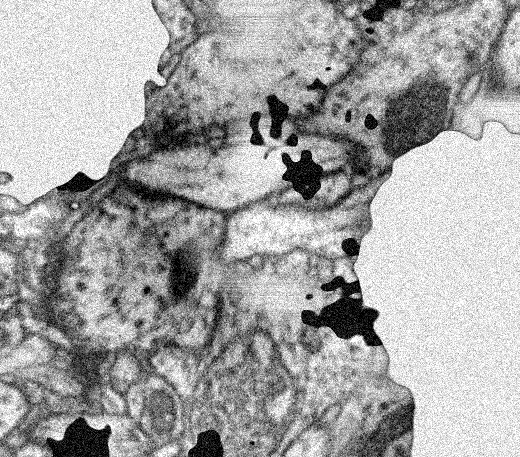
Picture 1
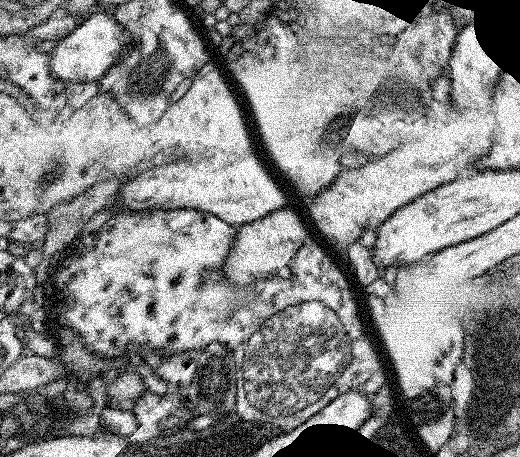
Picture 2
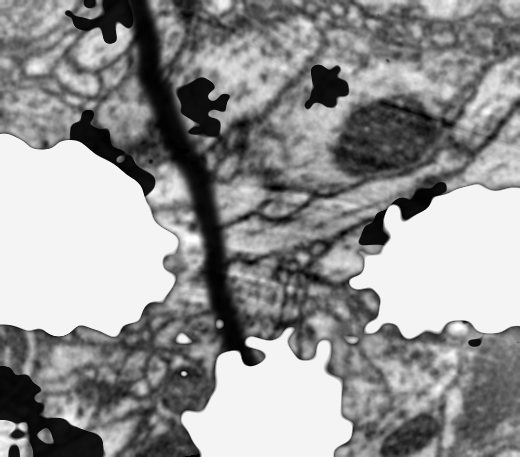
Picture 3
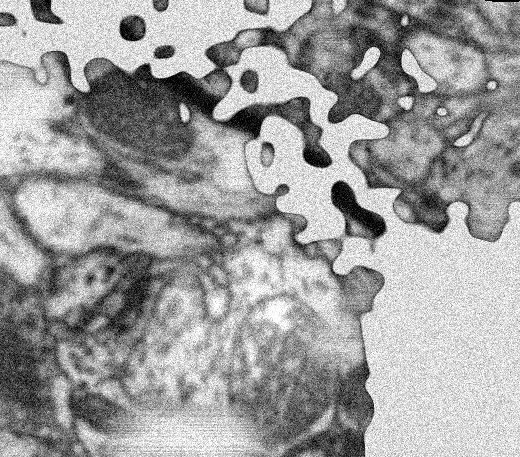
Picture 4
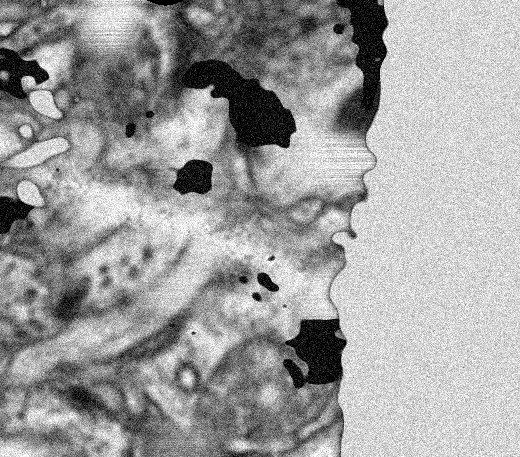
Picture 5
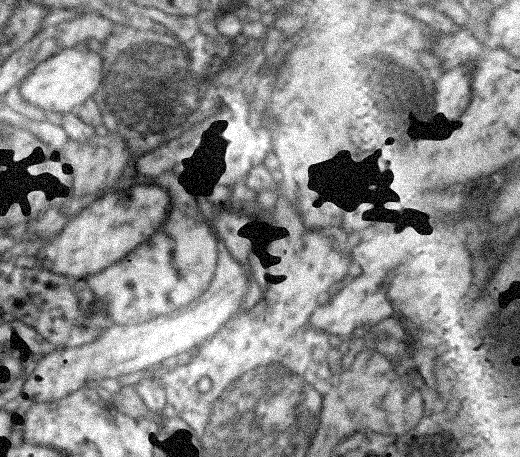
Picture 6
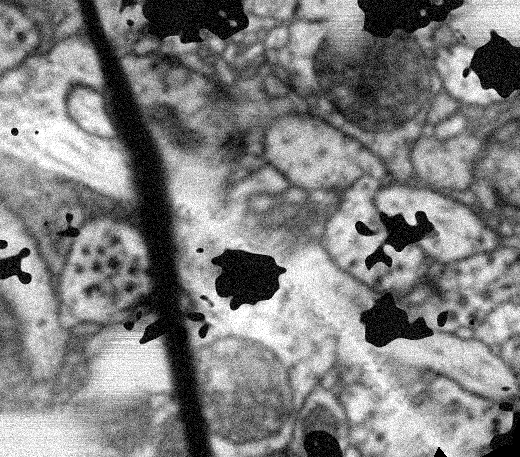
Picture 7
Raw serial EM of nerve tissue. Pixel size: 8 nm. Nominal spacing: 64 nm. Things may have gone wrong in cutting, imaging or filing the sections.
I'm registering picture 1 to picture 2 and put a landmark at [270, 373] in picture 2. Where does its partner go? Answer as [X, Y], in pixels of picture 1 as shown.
[220, 426]

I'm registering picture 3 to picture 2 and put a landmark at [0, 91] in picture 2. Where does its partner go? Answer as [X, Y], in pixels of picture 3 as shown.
[37, 83]

